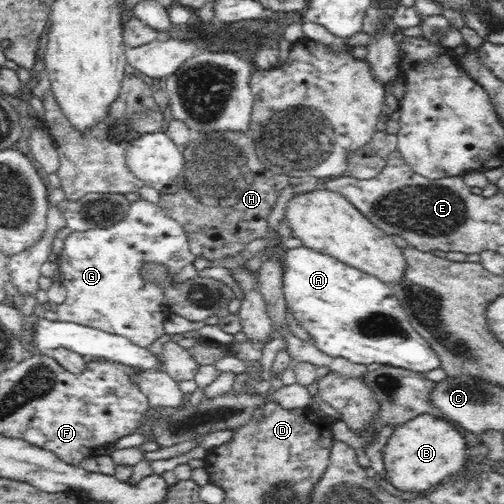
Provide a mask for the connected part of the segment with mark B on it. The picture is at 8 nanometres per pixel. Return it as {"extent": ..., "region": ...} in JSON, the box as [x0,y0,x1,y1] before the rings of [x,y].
{"extent":[381,414,466,492],"region":[[[421,414],[399,425],[381,450],[387,480],[398,490],[422,492],[460,471],[465,465],[466,439],[450,422],[431,414]]]}

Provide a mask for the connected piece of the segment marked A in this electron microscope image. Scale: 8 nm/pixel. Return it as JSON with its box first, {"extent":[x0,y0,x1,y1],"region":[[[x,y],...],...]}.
{"extent":[281,245,441,373],"region":[[[304,245],[285,250],[281,260],[283,266],[282,293],[287,308],[296,322],[309,334],[315,347],[332,357],[347,358],[354,364],[376,364],[404,368],[417,373],[430,372],[441,366],[438,355],[418,334],[406,316],[405,310],[393,294],[390,286],[366,272],[352,268],[332,256],[326,256]]]}

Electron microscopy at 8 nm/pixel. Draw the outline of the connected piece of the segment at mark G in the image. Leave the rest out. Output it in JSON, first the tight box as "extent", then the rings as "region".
{"extent":[57,200,196,348],"region":[[[138,200],[132,202],[128,215],[110,228],[94,228],[86,232],[73,231],[64,240],[62,251],[57,263],[59,266],[59,284],[66,288],[66,300],[57,305],[58,320],[71,322],[118,336],[123,336],[132,343],[151,348],[153,340],[164,334],[164,320],[169,310],[164,306],[165,290],[155,282],[149,282],[142,277],[141,268],[144,264],[157,262],[166,266],[168,277],[176,277],[186,266],[192,265],[196,256],[192,254],[186,230],[159,206]]]}

